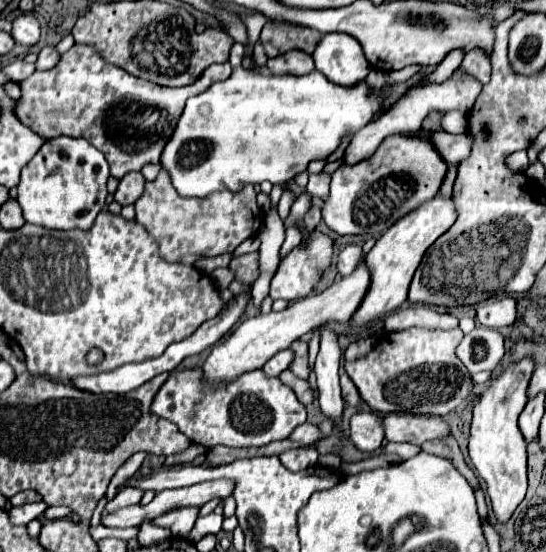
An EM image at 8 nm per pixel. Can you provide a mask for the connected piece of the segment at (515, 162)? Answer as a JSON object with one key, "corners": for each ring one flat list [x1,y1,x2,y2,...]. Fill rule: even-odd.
{"corners":[[517,151,513,155,507,157,507,163,511,169,515,171,525,171,529,167,529,157,527,157,527,151]]}

